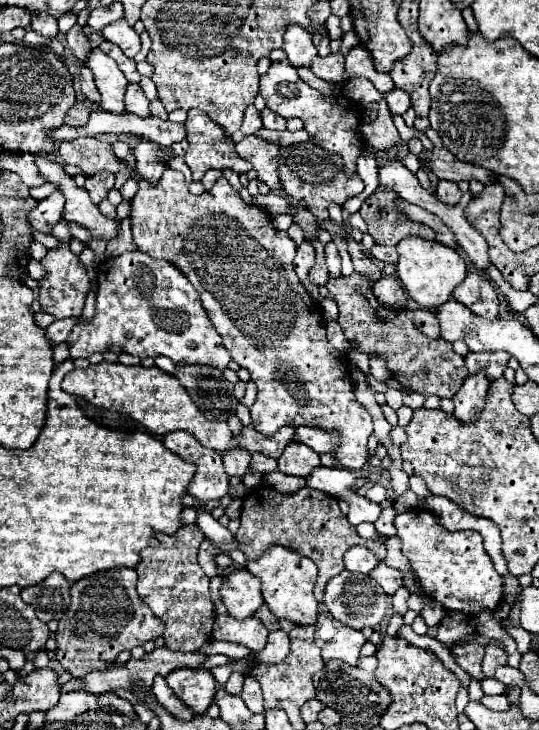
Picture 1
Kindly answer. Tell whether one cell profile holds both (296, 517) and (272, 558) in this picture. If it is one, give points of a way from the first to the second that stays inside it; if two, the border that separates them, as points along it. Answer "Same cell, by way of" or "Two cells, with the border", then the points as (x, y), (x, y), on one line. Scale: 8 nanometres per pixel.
Two cells, with the border (248, 560), (259, 558), (267, 549), (275, 545), (294, 549), (296, 552), (301, 553), (301, 555), (312, 559), (318, 568), (314, 594)

